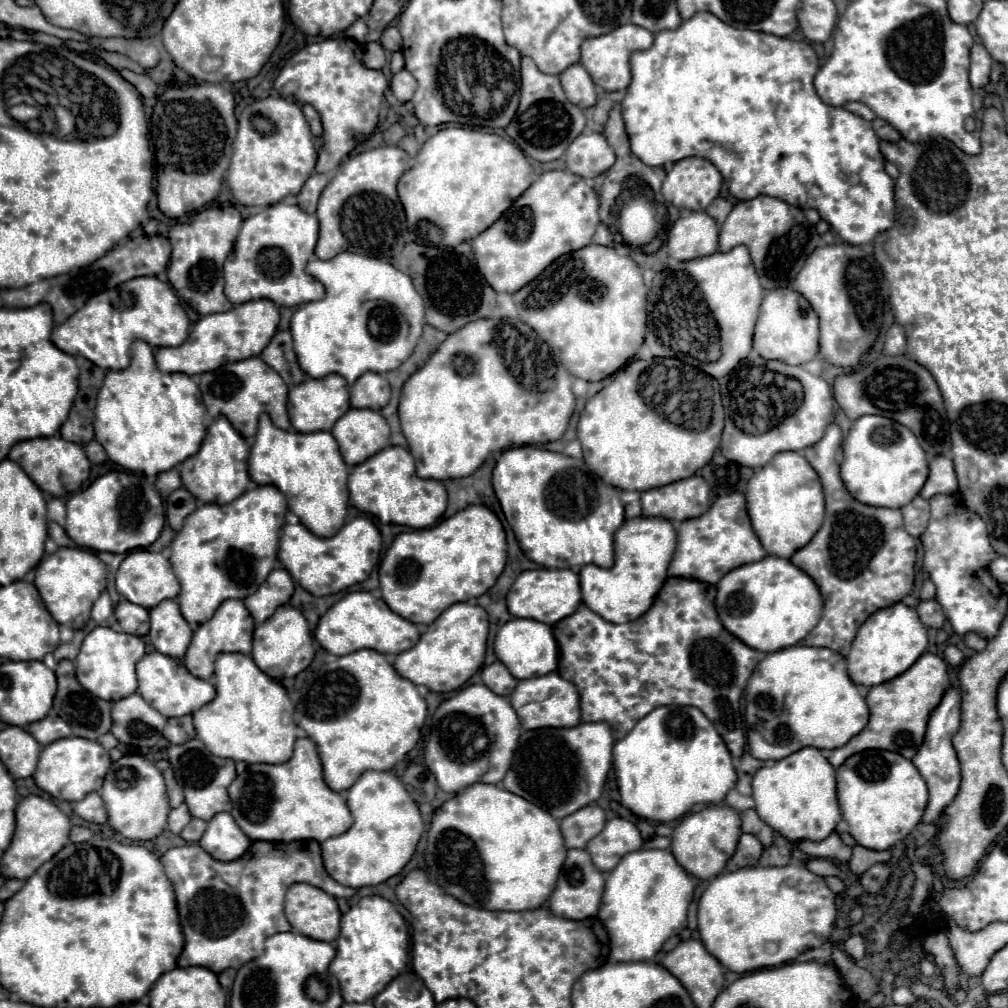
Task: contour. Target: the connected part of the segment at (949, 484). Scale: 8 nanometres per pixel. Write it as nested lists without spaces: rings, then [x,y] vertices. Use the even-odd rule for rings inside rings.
[[[934,456],[930,460],[930,476],[920,490],[920,496],[924,496],[928,500],[934,494],[956,492],[956,490],[958,490],[958,482],[956,482],[952,458],[950,456]]]

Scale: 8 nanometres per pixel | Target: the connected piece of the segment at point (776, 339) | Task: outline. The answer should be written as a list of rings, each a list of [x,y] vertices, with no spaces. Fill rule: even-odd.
[[[776,288],[764,296],[754,332],[754,350],[766,360],[780,360],[790,366],[800,366],[816,358],[818,316],[802,294],[790,288]]]

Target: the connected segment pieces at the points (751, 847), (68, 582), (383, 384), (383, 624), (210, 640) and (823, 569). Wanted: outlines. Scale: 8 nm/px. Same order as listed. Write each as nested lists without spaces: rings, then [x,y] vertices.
[[[742,834],[738,840],[738,848],[734,852],[734,856],[728,860],[726,870],[736,870],[736,868],[744,868],[748,864],[758,864],[758,858],[762,854],[764,846],[760,844],[760,840],[752,834]]]
[[[58,548],[36,568],[34,586],[52,618],[72,630],[80,630],[90,620],[90,608],[106,588],[106,564],[90,550]]]
[[[366,372],[354,382],[350,398],[354,408],[382,410],[390,400],[390,384],[382,374]]]
[[[360,590],[360,592],[348,592],[342,600],[338,600],[320,618],[314,636],[324,650],[336,656],[344,656],[360,648],[372,648],[382,654],[400,654],[418,642],[420,632],[416,624],[394,614],[382,598],[376,598],[374,594]]]
[[[224,600],[224,604],[220,604],[220,608],[216,610],[216,614],[200,624],[200,628],[194,632],[194,638],[186,650],[186,658],[184,664],[186,668],[202,678],[202,680],[210,680],[212,670],[214,670],[214,660],[220,652],[242,652],[242,654],[250,654],[252,652],[252,632],[254,632],[254,620],[250,616],[250,612],[246,610],[242,600]]]
[[[832,422],[820,442],[800,452],[822,480],[826,496],[826,518],[814,538],[804,548],[794,552],[790,560],[800,570],[808,572],[812,580],[816,580],[824,596],[822,620],[806,636],[804,644],[832,648],[842,656],[848,656],[860,624],[872,612],[886,608],[888,604],[896,604],[912,592],[916,540],[904,532],[900,510],[868,506],[850,496],[840,478],[836,462],[840,444],[842,430],[836,422]]]

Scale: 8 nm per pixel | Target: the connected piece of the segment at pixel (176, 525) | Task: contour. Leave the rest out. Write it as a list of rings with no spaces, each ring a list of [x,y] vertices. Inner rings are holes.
[[[178,488],[174,490],[168,500],[166,500],[166,520],[170,524],[170,528],[174,528],[176,532],[182,528],[184,518],[196,510],[196,498],[186,490],[186,488]]]

